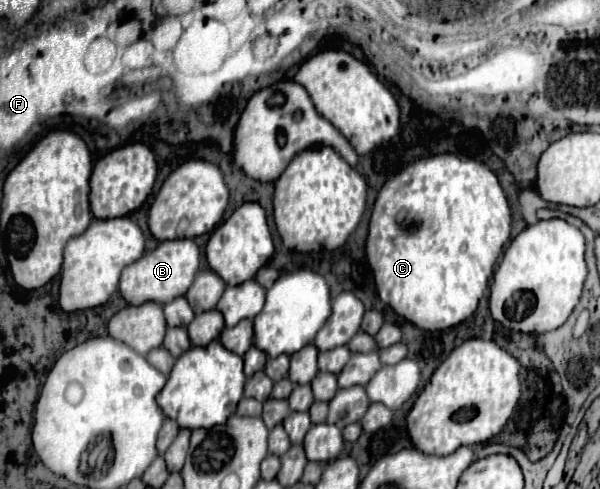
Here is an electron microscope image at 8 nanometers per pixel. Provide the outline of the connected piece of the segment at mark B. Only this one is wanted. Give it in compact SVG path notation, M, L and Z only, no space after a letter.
M176 239L176 241L162 241L154 251L144 253L140 261L134 261L124 269L120 277L120 293L130 305L140 305L140 301L156 301L166 305L168 301L186 295L188 287L200 265L200 251L192 239Z

